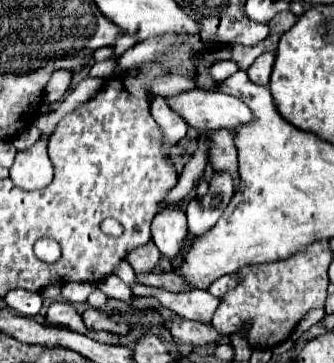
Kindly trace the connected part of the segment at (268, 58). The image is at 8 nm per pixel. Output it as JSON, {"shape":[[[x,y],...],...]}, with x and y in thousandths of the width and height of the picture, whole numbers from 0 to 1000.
{"shape":[[[796,143],[772,154],[772,165],[760,165],[760,176],[743,187],[743,215],[772,237],[802,237],[814,182],[820,182],[820,149]]]}

